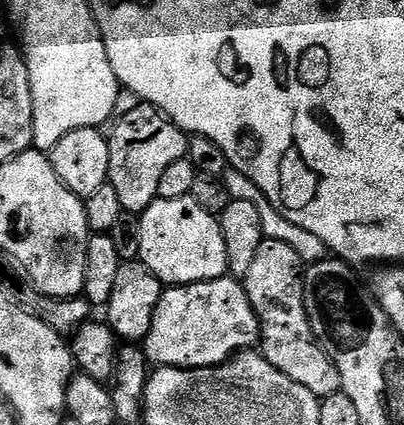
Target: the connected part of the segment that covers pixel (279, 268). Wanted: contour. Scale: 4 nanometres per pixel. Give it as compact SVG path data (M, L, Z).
M263 237L260 249L256 251L256 257L246 273L244 285L248 300L258 317L262 357L272 364L272 368L284 372L288 380L304 384L308 392L321 400L341 391L342 377L312 332L312 324L304 308L303 273L304 263L293 248L288 248L284 240Z

